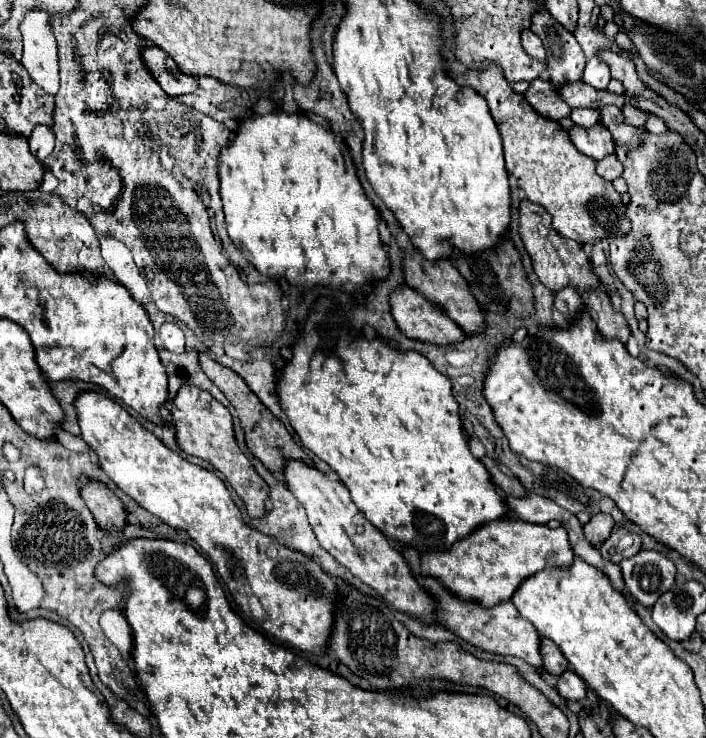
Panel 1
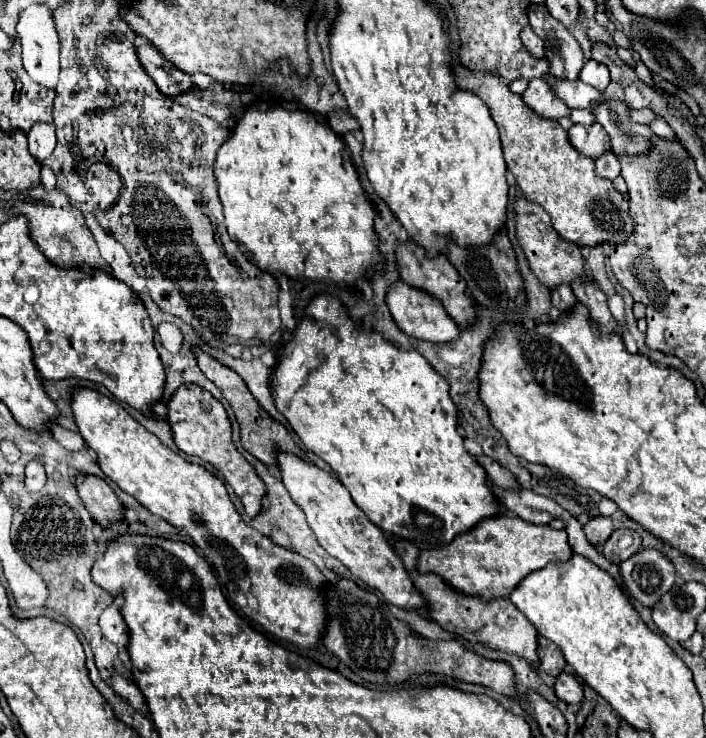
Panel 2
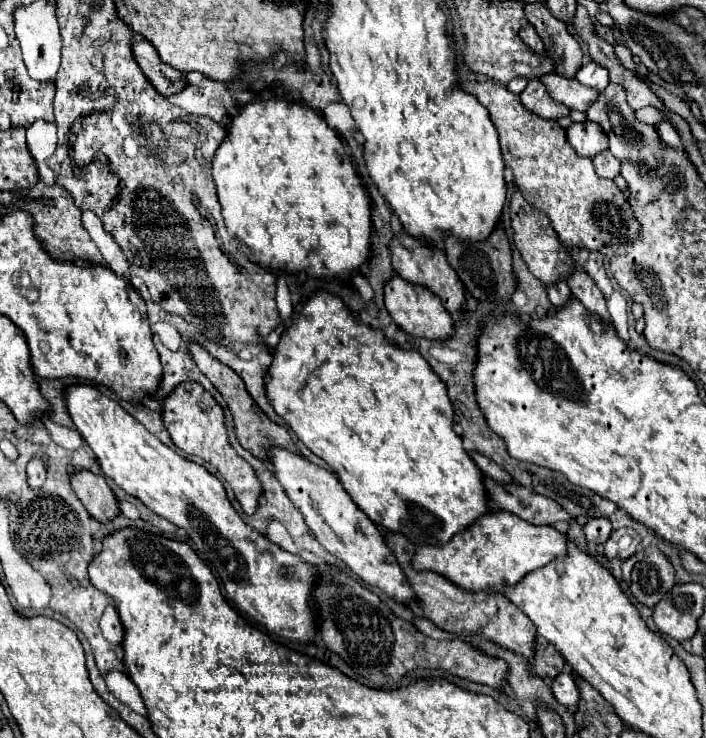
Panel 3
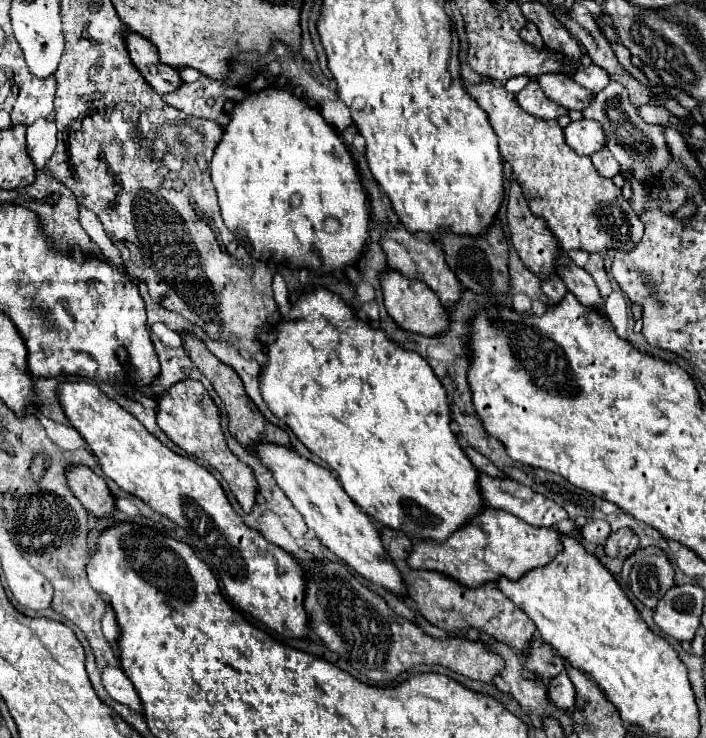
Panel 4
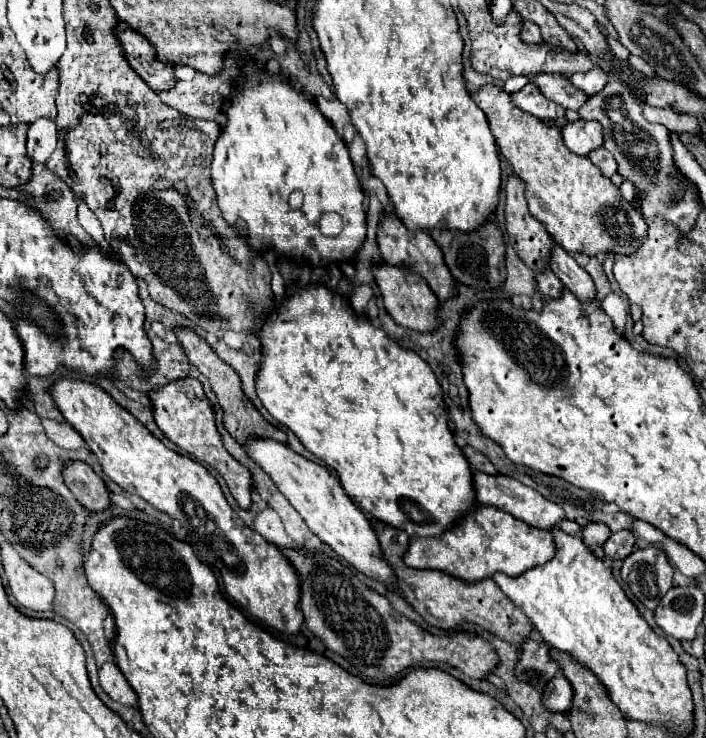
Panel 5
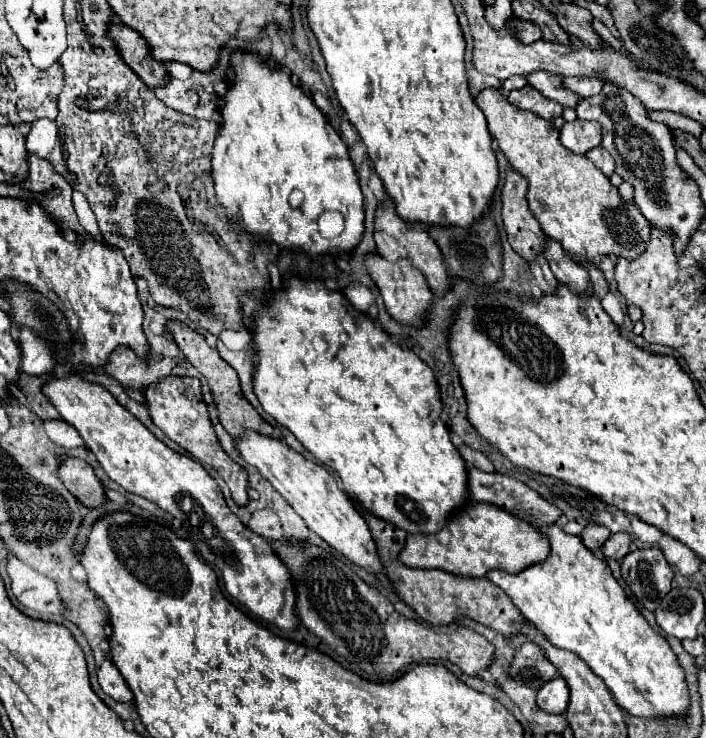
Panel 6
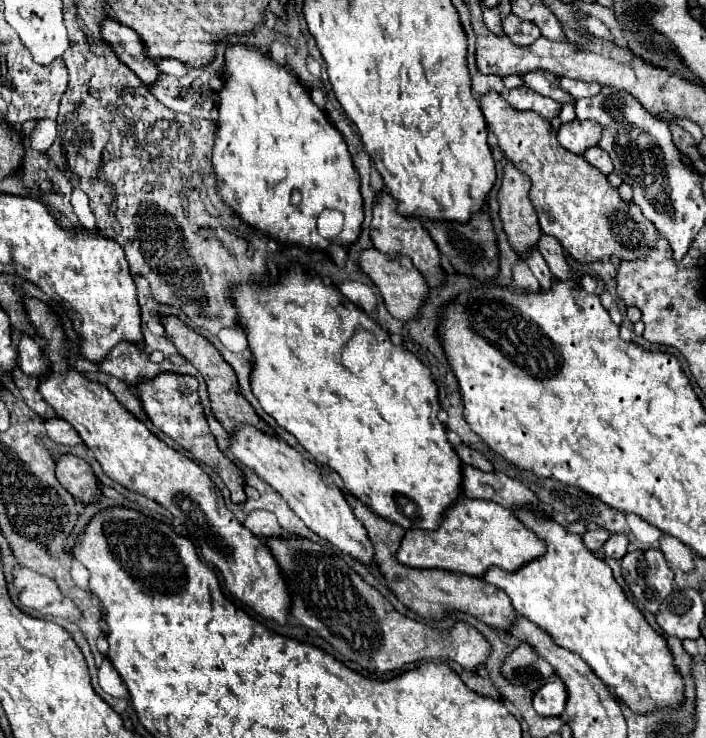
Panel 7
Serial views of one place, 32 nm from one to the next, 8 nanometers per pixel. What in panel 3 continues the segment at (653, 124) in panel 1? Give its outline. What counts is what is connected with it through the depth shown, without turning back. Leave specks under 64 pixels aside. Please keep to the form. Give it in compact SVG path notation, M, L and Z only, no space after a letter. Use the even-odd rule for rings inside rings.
M660 122L656 128L660 130L660 134L662 134L662 140L664 140L668 146L672 146L674 150L680 150L680 152L684 152L682 138L680 138L680 134L676 132L676 128L674 128L672 124L668 124L668 122Z

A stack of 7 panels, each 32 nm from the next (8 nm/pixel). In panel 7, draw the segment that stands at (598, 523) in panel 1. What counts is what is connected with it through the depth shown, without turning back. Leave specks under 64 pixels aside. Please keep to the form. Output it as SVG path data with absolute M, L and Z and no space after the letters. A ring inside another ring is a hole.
M592 528L592 530L588 530L588 532L582 536L584 544L586 544L590 550L602 548L608 538L610 538L610 532L608 532L606 528Z

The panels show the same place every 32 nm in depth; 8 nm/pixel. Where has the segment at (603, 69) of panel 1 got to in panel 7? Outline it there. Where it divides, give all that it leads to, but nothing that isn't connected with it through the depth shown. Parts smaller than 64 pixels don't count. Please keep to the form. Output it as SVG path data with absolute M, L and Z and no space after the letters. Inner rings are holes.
M562 76L558 80L560 80L560 88L564 88L564 92L574 96L574 100L596 96L602 88L600 84L588 84L588 82L580 82L580 80L572 80L572 78L562 78Z

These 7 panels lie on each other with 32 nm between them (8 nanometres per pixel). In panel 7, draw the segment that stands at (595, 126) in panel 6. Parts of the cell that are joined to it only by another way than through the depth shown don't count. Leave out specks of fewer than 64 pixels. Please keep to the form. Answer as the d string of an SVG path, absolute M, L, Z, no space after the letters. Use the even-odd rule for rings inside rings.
M572 120L558 128L558 142L570 152L582 154L600 142L600 132L602 128L594 120Z

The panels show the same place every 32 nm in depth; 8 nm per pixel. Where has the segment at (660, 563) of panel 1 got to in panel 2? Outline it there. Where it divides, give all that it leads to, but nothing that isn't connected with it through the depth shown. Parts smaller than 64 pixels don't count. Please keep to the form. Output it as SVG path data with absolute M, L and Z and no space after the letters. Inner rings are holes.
M644 548L620 564L622 580L628 592L652 608L660 596L664 596L674 586L674 566L656 548Z

